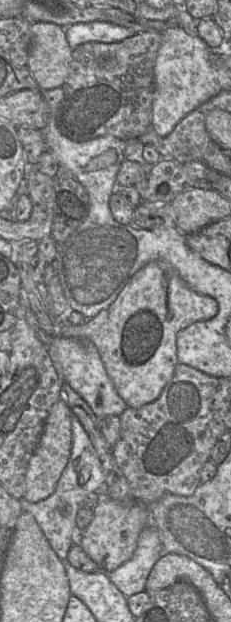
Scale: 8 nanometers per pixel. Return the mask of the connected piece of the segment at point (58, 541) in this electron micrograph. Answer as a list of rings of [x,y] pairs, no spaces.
[[[75,416],[72,418],[71,429],[70,458],[58,480],[55,491],[48,498],[36,503],[21,500],[22,510],[33,515],[51,548],[61,560],[67,560],[69,549],[77,541],[77,534],[82,532],[76,527],[76,515],[82,507],[83,499],[88,493],[105,489],[105,476],[101,461],[89,435]]]

